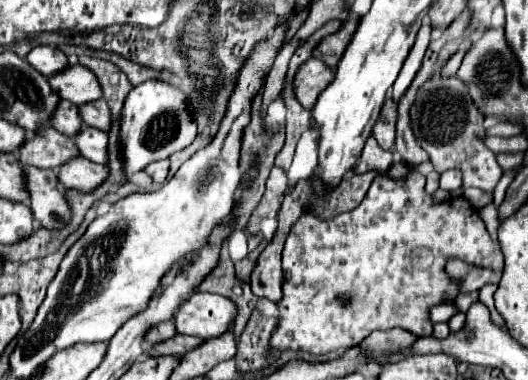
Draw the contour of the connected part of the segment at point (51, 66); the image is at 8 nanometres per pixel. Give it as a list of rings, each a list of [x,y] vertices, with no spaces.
[[[41,45],[41,47],[33,47],[33,51],[29,51],[27,61],[45,77],[59,73],[61,69],[67,67],[67,55],[63,51],[59,51],[53,45]]]

